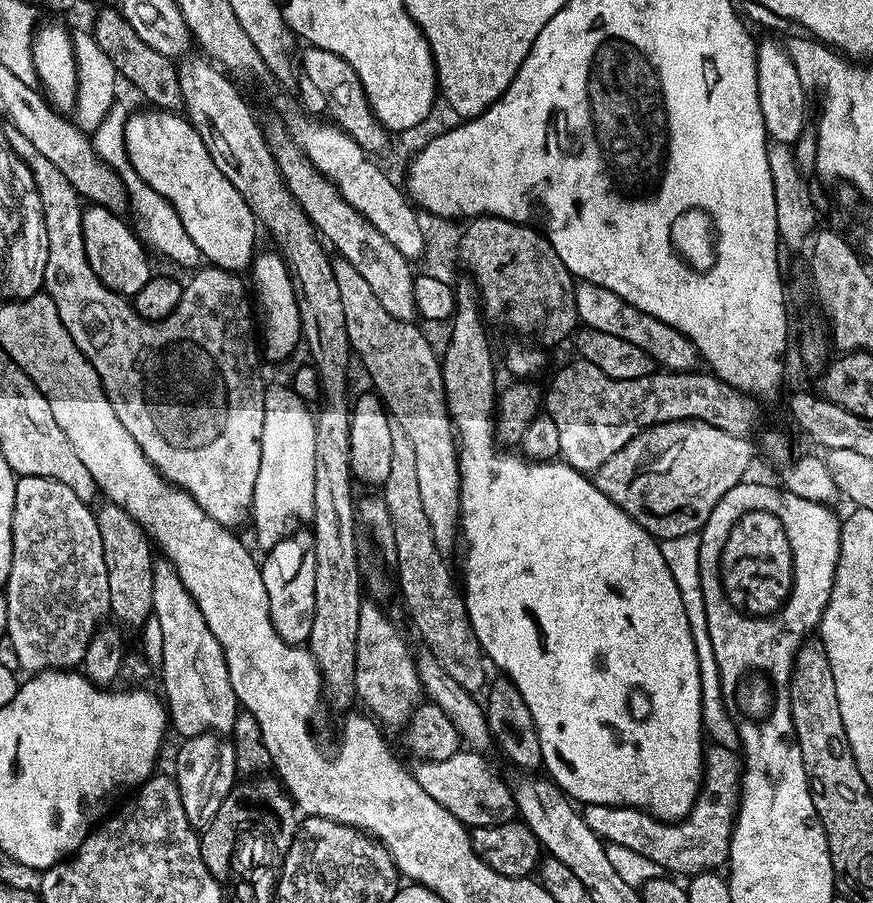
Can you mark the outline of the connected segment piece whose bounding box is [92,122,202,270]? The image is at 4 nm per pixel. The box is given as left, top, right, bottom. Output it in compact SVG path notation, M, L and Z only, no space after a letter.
M105 122L95 129L92 133L93 148L97 157L107 164L112 171L116 172L122 183L125 184L130 208L132 204L133 210L136 211L136 220L140 223L138 232L143 243L153 253L155 253L154 251L161 252L166 259L173 260L174 263L181 264L184 268L199 269L202 264L202 257L198 246L194 246L194 242L190 242L190 234L186 234L186 226L182 226L182 218L178 218L178 214L173 210L172 205L167 204L159 194L150 190L150 186L146 186L146 182L142 182L138 178L138 174L130 166L128 155L125 152L125 126L122 122L112 123Z

